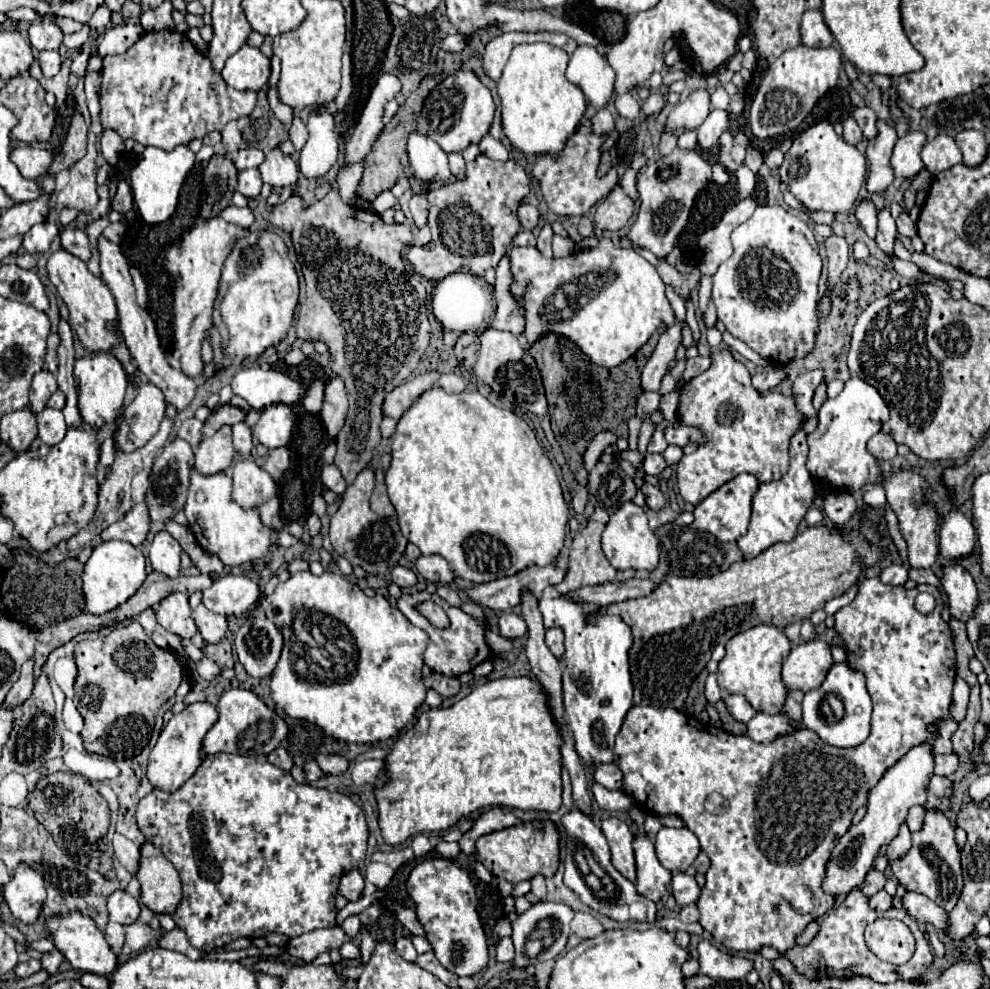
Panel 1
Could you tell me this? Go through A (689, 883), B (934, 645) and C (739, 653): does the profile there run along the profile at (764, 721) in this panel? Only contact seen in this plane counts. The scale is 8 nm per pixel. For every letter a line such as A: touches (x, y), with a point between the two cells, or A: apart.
A: apart
B: touches (770, 741)
C: touches (768, 713)

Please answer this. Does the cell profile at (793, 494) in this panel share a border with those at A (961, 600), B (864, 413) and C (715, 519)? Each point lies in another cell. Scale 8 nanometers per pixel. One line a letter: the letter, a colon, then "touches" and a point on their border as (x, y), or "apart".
A: apart
B: touches (806, 461)
C: touches (750, 513)

